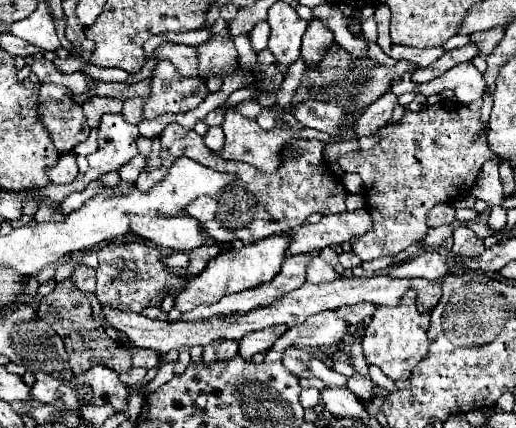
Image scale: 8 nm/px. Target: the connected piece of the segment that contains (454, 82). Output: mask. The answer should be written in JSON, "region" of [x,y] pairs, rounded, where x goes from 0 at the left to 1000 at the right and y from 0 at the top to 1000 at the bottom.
{"region":[[[901,145],[901,150],[874,159],[866,173],[859,173],[859,178],[851,178],[828,196],[812,196],[808,210],[777,220],[769,229],[769,238],[777,248],[789,248],[808,220],[839,224],[839,220],[851,220],[859,210],[878,210],[893,243],[913,243],[921,229],[936,224],[936,215],[940,215],[936,173],[913,145]]]}

